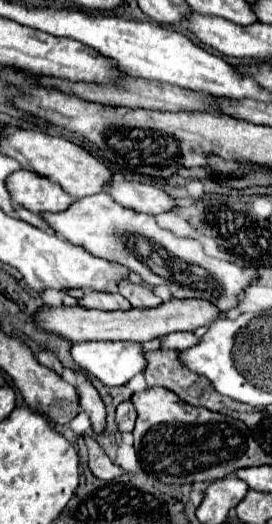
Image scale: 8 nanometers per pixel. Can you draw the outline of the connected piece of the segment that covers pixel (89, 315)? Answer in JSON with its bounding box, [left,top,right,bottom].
[35,299,219,343]

